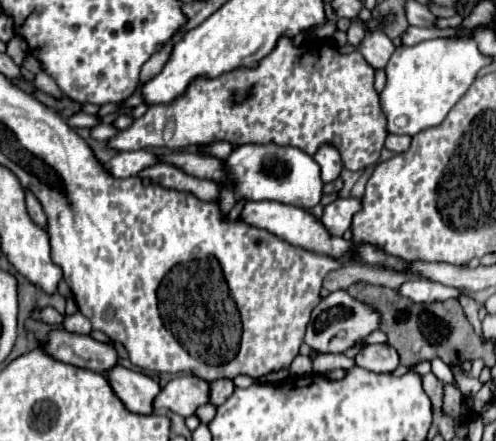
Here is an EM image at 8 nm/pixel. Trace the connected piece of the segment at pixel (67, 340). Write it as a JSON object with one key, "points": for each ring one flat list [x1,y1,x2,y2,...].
{"points":[[53,330,45,342,47,352,67,364,87,368,99,374,107,374,119,364,119,354,113,344,103,344,85,334,67,330]]}

